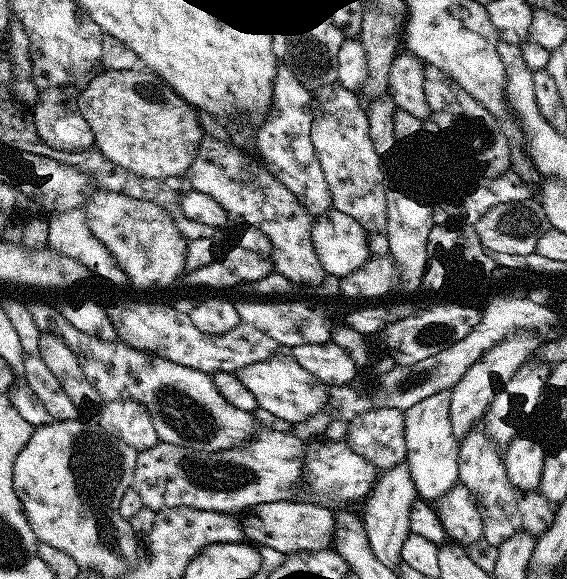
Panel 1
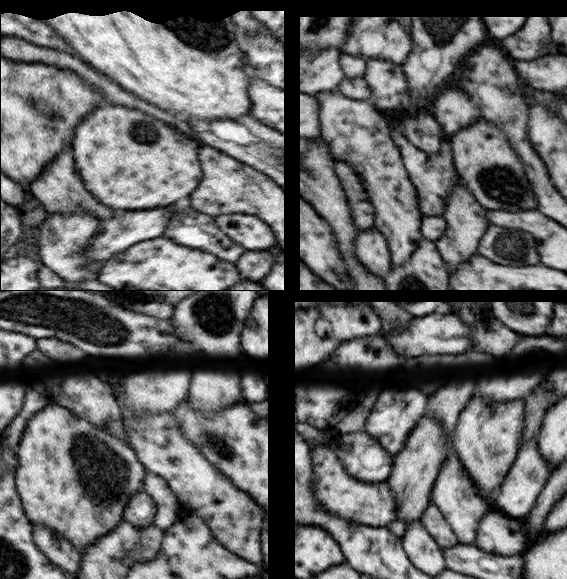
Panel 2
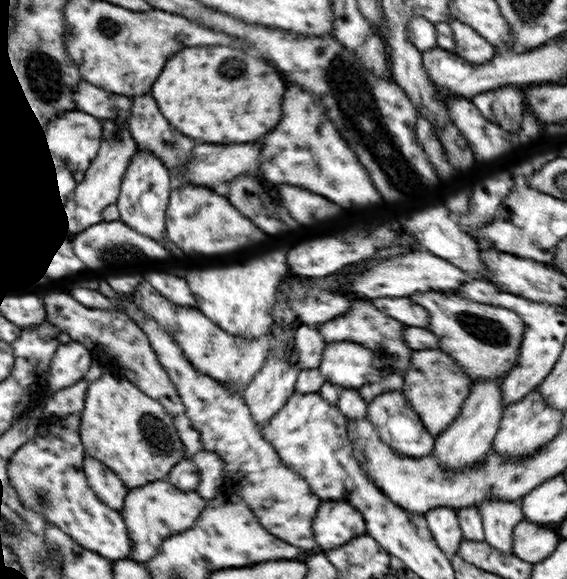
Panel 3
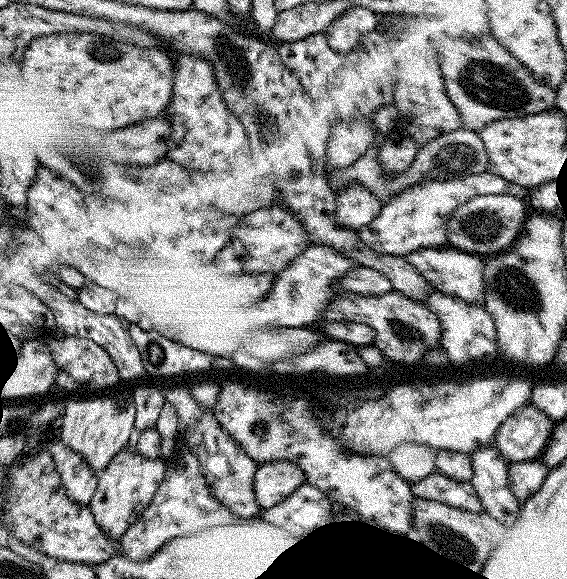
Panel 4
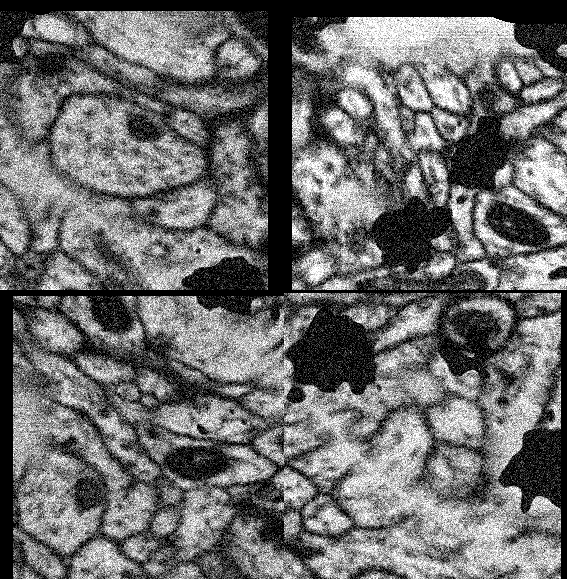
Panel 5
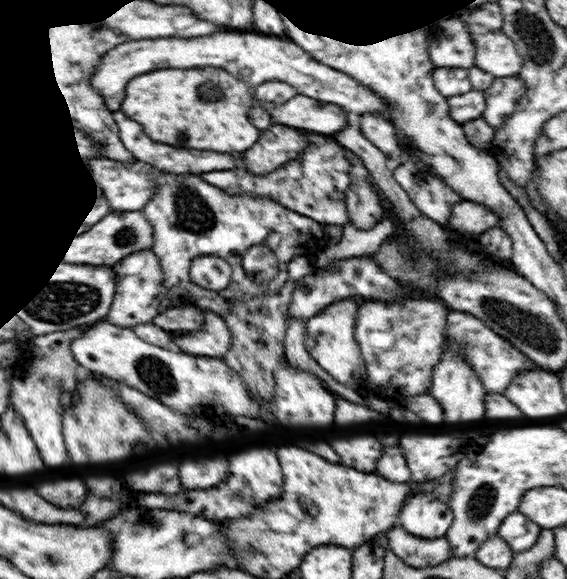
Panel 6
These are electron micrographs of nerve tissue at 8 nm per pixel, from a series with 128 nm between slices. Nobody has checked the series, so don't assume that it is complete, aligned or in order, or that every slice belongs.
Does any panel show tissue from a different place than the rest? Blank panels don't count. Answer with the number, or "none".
none

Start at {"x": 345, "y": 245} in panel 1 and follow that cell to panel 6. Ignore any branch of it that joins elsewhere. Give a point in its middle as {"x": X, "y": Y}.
{"x": 468, "y": 218}

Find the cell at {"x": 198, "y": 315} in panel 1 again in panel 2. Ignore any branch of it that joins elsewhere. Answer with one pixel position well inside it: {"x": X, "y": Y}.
{"x": 216, "y": 381}

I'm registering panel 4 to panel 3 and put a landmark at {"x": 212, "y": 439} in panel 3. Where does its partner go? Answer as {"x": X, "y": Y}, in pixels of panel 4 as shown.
{"x": 161, "y": 398}

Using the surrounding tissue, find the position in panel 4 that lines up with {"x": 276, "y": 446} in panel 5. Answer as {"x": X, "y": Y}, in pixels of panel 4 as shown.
{"x": 258, "y": 353}

